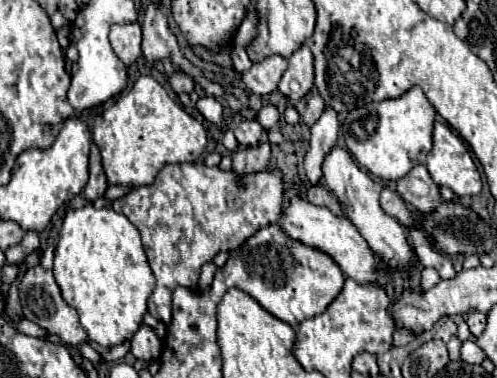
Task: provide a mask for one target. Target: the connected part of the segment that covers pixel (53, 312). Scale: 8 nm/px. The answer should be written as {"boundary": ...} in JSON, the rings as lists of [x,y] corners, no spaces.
{"boundary":[[[41,265],[31,267],[25,273],[19,291],[21,291],[21,305],[23,305],[25,319],[29,319],[29,321],[33,321],[33,323],[37,323],[41,327],[45,327],[49,333],[59,335],[65,345],[79,347],[81,343],[89,343],[89,337],[87,337],[83,325],[79,323],[77,311],[69,303],[65,303],[65,299],[61,297],[61,291],[59,291],[59,287],[57,287],[51,271],[43,269]]]}

